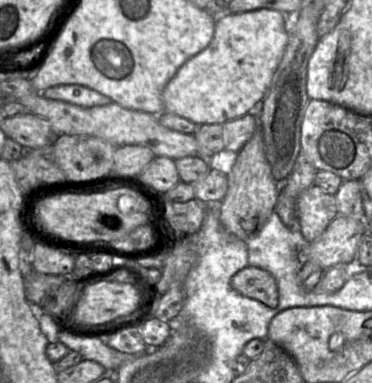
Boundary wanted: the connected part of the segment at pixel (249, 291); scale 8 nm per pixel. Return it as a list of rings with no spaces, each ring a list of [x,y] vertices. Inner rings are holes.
[[[248,266],[236,273],[231,286],[241,295],[255,299],[269,307],[278,305],[278,287],[275,278],[268,271]]]

